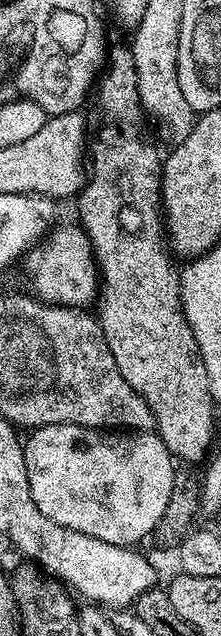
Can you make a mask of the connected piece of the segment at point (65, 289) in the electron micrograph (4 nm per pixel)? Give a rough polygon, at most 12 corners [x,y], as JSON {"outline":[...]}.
{"outline":[[79,224],[53,228],[26,255],[31,292],[50,305],[98,297]]}

